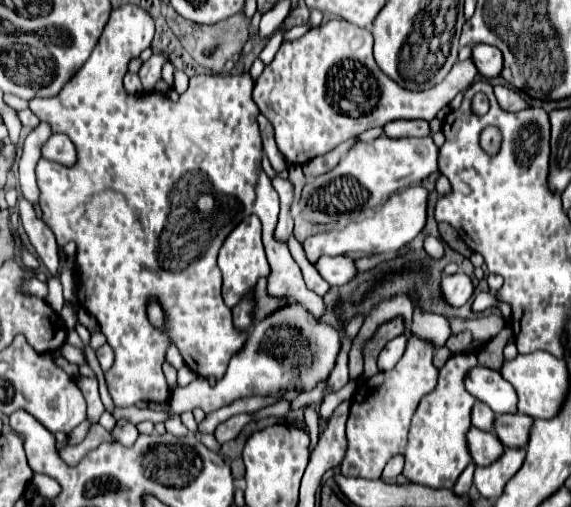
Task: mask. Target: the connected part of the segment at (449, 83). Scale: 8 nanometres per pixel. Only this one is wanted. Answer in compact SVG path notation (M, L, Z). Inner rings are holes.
M331 19L317 29L309 29L303 37L287 41L277 51L275 59L265 67L265 71L255 81L253 99L269 119L275 131L275 141L287 163L307 163L317 155L325 155L339 143L371 129L383 127L395 119L433 119L443 107L447 107L453 97L465 91L475 81L477 69L471 59L459 61L447 73L447 77L427 89L427 91L407 91L389 79L373 59L373 35L343 19ZM349 59L349 81L333 81L333 91L329 91L331 81L327 77L335 65ZM337 83L345 83L345 91L337 91ZM335 107L347 107L347 113L339 113Z

